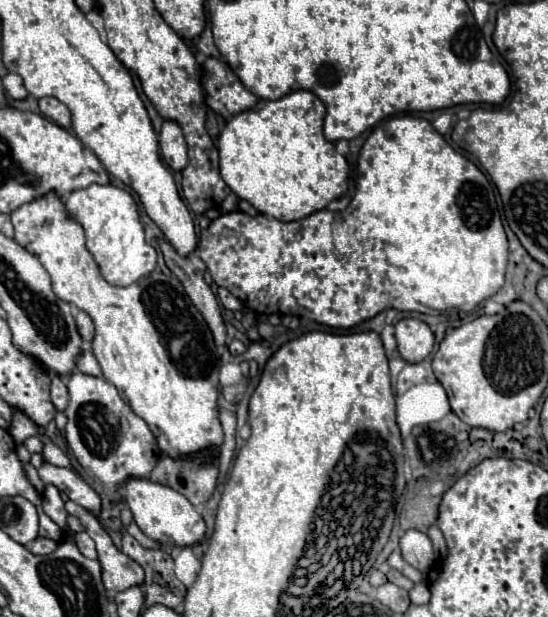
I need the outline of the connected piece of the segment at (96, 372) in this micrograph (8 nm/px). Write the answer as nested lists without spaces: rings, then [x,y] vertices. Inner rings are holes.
[[[82,350],[82,354],[78,356],[78,362],[76,362],[76,368],[84,374],[92,374],[92,376],[100,376],[102,370],[98,366],[98,360],[94,358],[94,354],[90,350]]]

